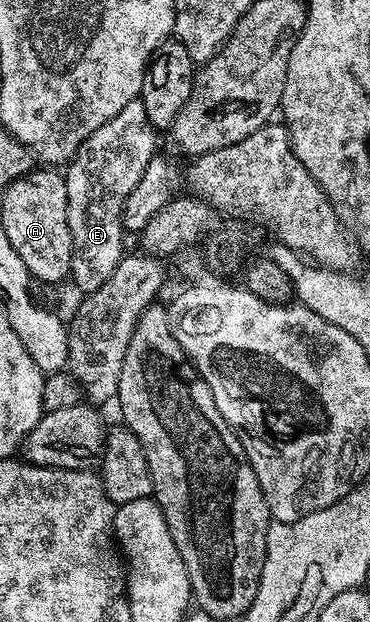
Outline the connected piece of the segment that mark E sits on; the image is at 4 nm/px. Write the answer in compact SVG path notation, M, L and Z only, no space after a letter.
M136 98L87 139L67 166L68 223L73 241L70 279L81 294L90 294L102 287L122 259L126 249L123 207L128 194L136 189L148 165L157 156L156 137L157 130L148 121L141 98Z

